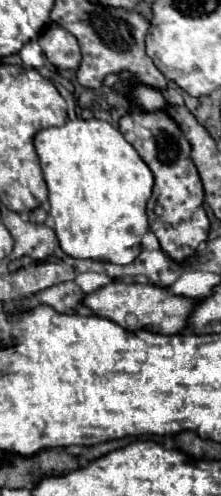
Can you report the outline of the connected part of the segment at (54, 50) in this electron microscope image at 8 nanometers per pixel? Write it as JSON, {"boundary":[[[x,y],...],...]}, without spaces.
{"boundary":[[[50,24],[38,38],[46,58],[60,70],[76,70],[82,54],[78,40],[58,24]]]}

